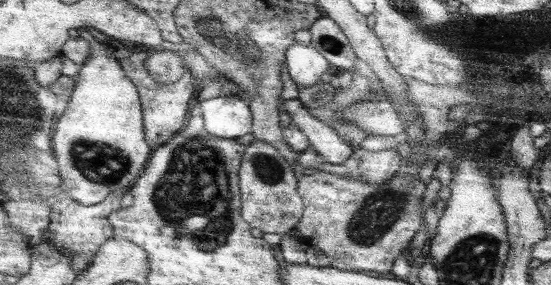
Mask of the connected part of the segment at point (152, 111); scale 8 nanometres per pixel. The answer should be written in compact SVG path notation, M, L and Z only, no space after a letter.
M133 48L128 59L121 59L120 63L124 73L138 90L142 104L142 123L147 144L155 152L158 147L171 140L183 127L186 126L189 100L193 98L195 86L187 77L177 80L175 83L161 84L149 76L149 71L144 65L147 58L147 49Z

